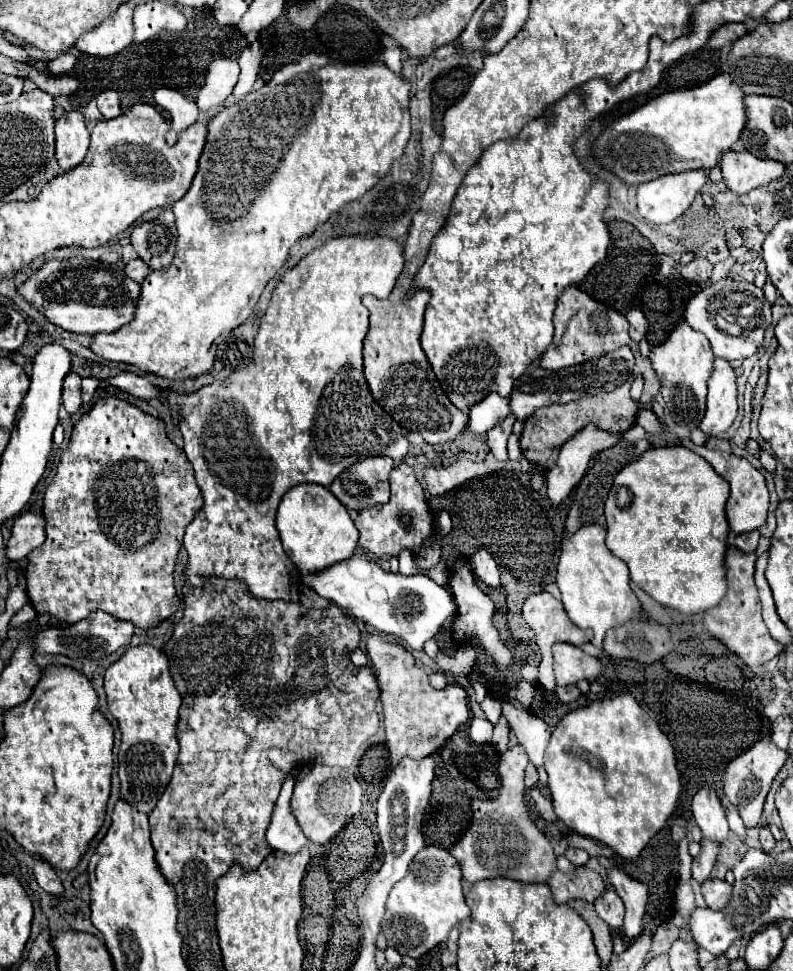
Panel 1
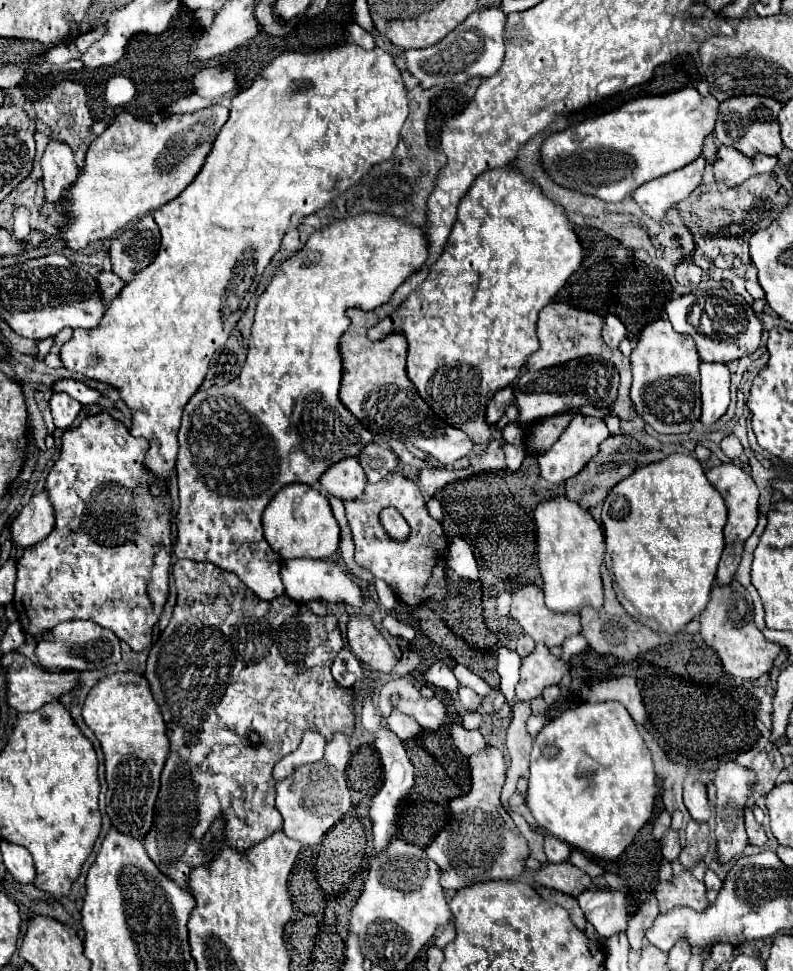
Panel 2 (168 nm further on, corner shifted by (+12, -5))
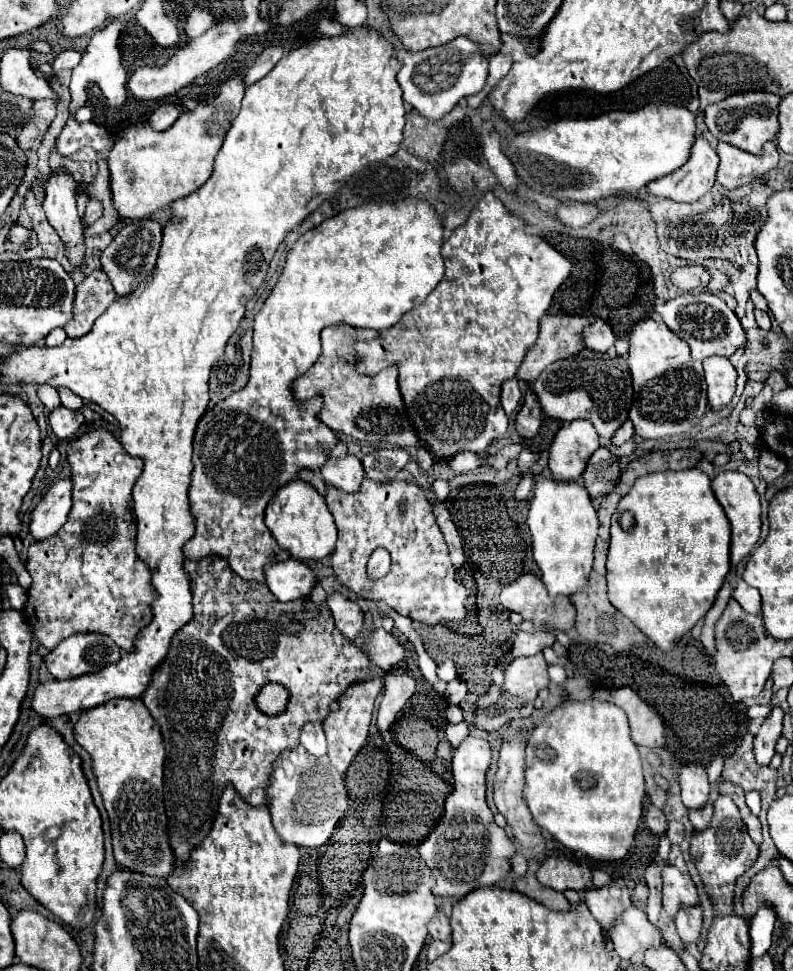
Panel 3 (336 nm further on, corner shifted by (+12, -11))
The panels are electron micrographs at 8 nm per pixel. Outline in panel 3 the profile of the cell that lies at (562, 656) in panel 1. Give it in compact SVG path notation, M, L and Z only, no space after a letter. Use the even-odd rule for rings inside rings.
M540 652L534 654L534 656L514 658L514 662L504 672L504 684L502 684L502 688L496 688L492 684L488 688L488 694L478 700L474 726L478 726L480 730L486 730L486 732L492 732L492 730L500 730L510 720L528 718L534 712L534 700L536 700L538 692L542 688L548 688L548 684L550 684L550 678L548 678L548 662L544 660L544 656ZM498 690L502 694L506 694L506 696L498 696Z

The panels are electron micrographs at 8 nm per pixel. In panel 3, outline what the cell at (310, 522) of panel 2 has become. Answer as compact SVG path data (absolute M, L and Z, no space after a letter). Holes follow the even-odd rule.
M302 480L288 482L270 500L270 506L266 506L266 526L272 538L278 542L278 546L286 550L294 560L300 560L300 562L322 560L330 556L338 540L338 530L324 502L324 496L318 494L310 484Z

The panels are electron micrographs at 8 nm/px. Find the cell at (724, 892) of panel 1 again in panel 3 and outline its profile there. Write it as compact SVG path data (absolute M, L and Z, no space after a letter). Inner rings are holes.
M666 866L662 872L664 910L668 916L676 916L678 910L698 906L698 890L688 872L680 872L674 866Z

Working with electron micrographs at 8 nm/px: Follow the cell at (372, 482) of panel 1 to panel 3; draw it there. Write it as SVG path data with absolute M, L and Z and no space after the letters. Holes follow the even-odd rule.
M346 454L342 458L330 458L330 462L326 462L320 472L328 486L334 486L342 492L356 492L364 480L362 462L352 454Z

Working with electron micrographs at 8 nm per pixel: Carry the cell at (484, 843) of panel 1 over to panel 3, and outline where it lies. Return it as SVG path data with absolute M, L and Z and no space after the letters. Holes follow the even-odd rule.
M468 736L452 756L454 790L444 802L444 814L438 822L438 830L418 846L420 858L436 876L434 894L462 898L468 892L494 886L504 880L510 872L510 858L516 856L516 846L512 838L494 822L494 814L486 804L486 772L492 762L490 744L482 738Z

